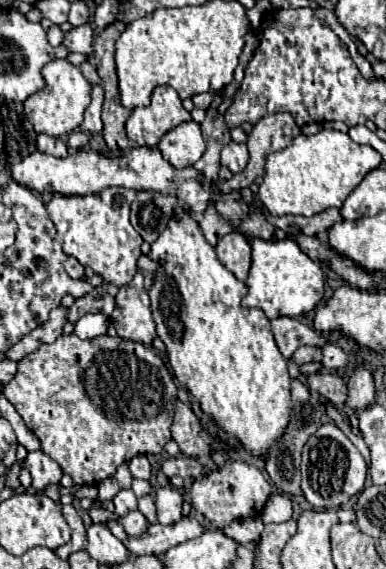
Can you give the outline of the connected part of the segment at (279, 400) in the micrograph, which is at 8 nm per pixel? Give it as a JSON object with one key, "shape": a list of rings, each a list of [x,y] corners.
{"shape":[[[180,208],[176,216],[168,222],[166,230],[152,244],[148,256],[162,262],[156,272],[156,282],[150,288],[150,300],[156,330],[160,340],[166,344],[168,362],[176,380],[188,388],[190,396],[200,404],[202,412],[206,412],[220,430],[240,440],[244,450],[248,450],[252,456],[266,460],[268,450],[284,434],[292,410],[292,378],[288,376],[288,362],[280,354],[270,332],[270,320],[260,308],[242,306],[246,284],[222,266],[214,252],[214,246],[206,242],[198,222],[184,208]]]}

